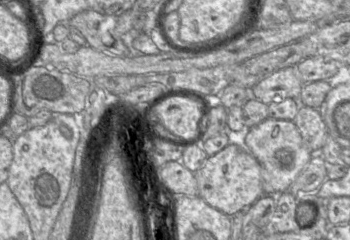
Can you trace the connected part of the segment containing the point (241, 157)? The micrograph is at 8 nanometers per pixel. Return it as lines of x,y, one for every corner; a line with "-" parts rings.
229,144
215,155
209,156
203,166
193,173
198,186
198,196
229,217
246,211
264,195
259,162
246,149
235,144

